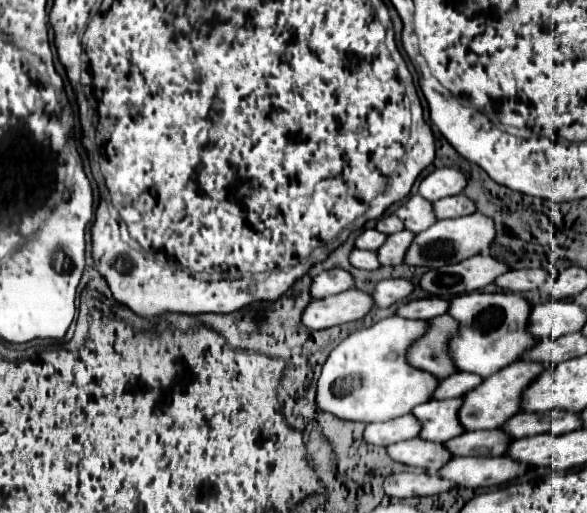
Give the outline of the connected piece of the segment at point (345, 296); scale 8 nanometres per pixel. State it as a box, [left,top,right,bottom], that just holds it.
[302,288,374,330]

